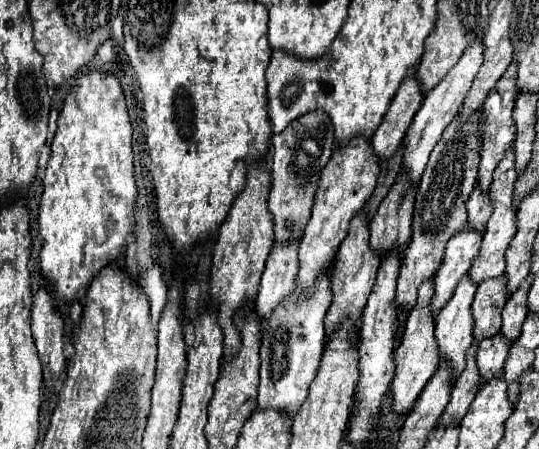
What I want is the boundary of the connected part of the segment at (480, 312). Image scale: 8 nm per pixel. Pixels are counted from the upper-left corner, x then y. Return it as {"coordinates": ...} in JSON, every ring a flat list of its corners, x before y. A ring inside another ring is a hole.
{"coordinates":[[506,276,490,278,480,282,474,304,472,304,472,316,474,316,474,338,484,340,500,332,502,326,502,308,508,300,506,292]]}

